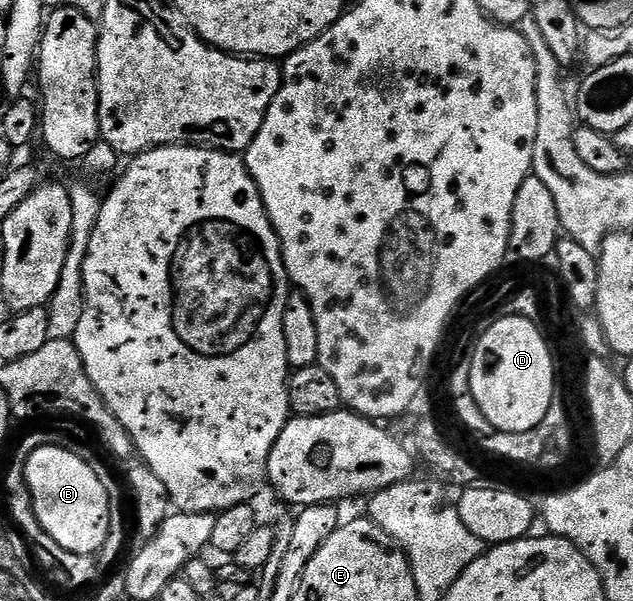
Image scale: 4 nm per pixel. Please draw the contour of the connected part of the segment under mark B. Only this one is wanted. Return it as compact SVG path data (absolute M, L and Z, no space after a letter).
M58 445L31 451L25 463L25 487L33 502L33 514L59 547L75 555L93 557L100 554L109 538L111 507L107 507L107 491L99 483L95 471L87 467L80 453L72 453Z

